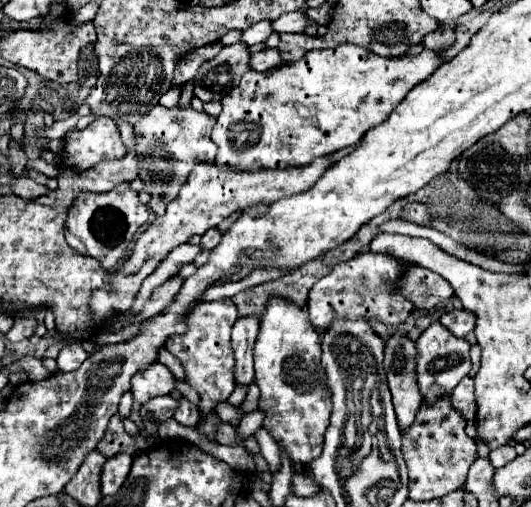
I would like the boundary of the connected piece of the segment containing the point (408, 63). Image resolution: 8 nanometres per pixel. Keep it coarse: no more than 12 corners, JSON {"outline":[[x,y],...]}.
{"outline":[[343,43],[221,99],[215,163],[355,145],[441,63]]}

